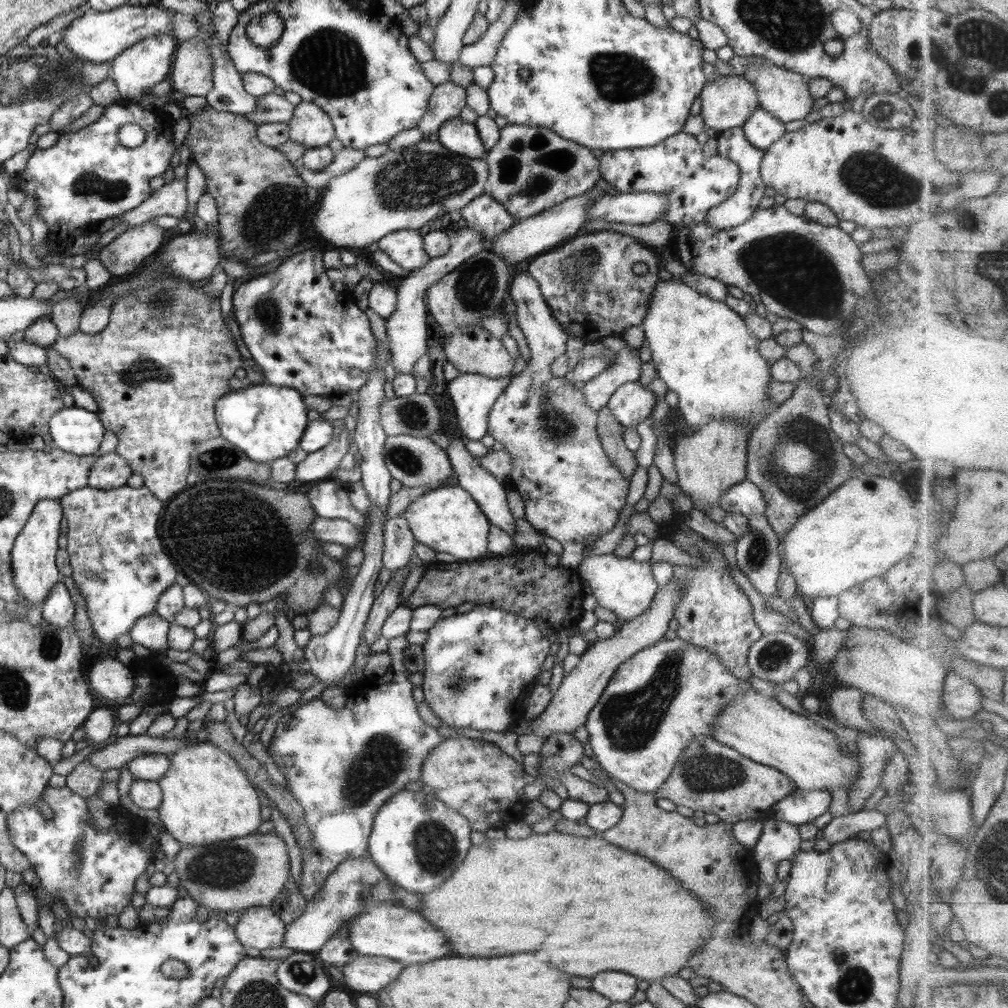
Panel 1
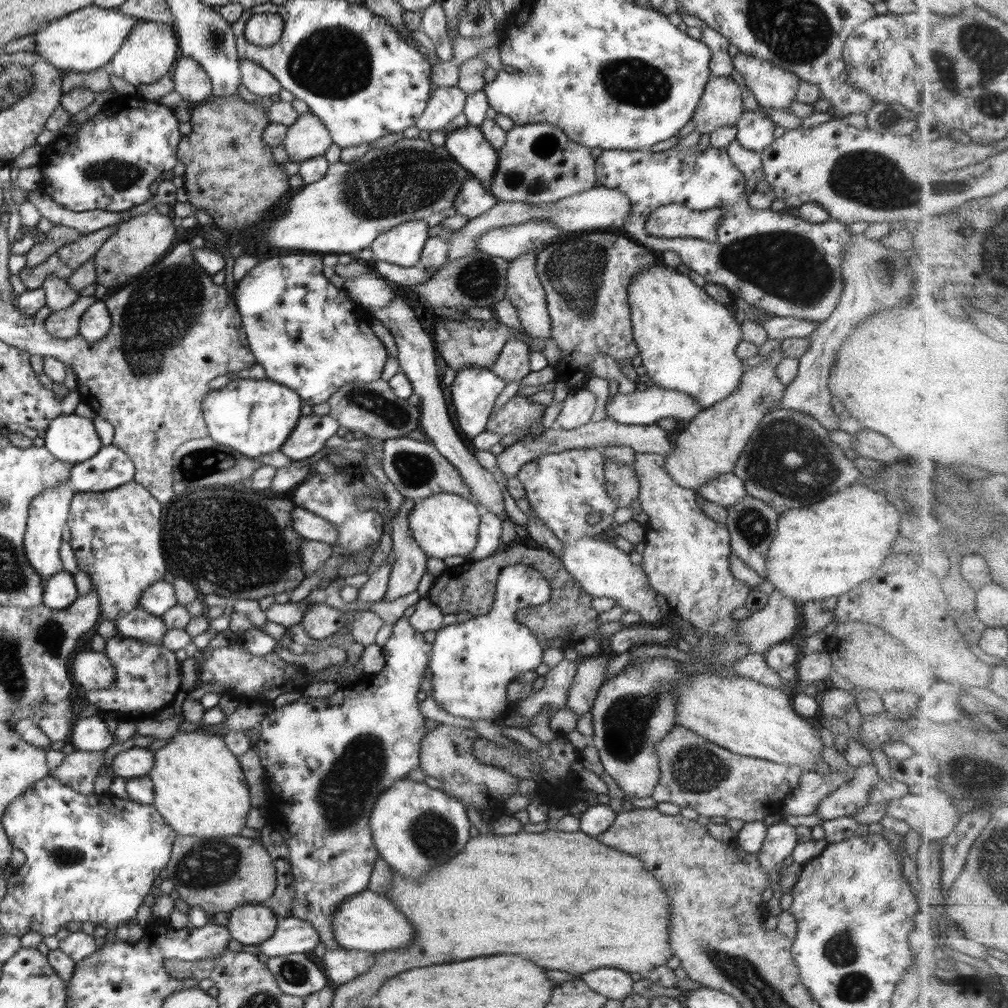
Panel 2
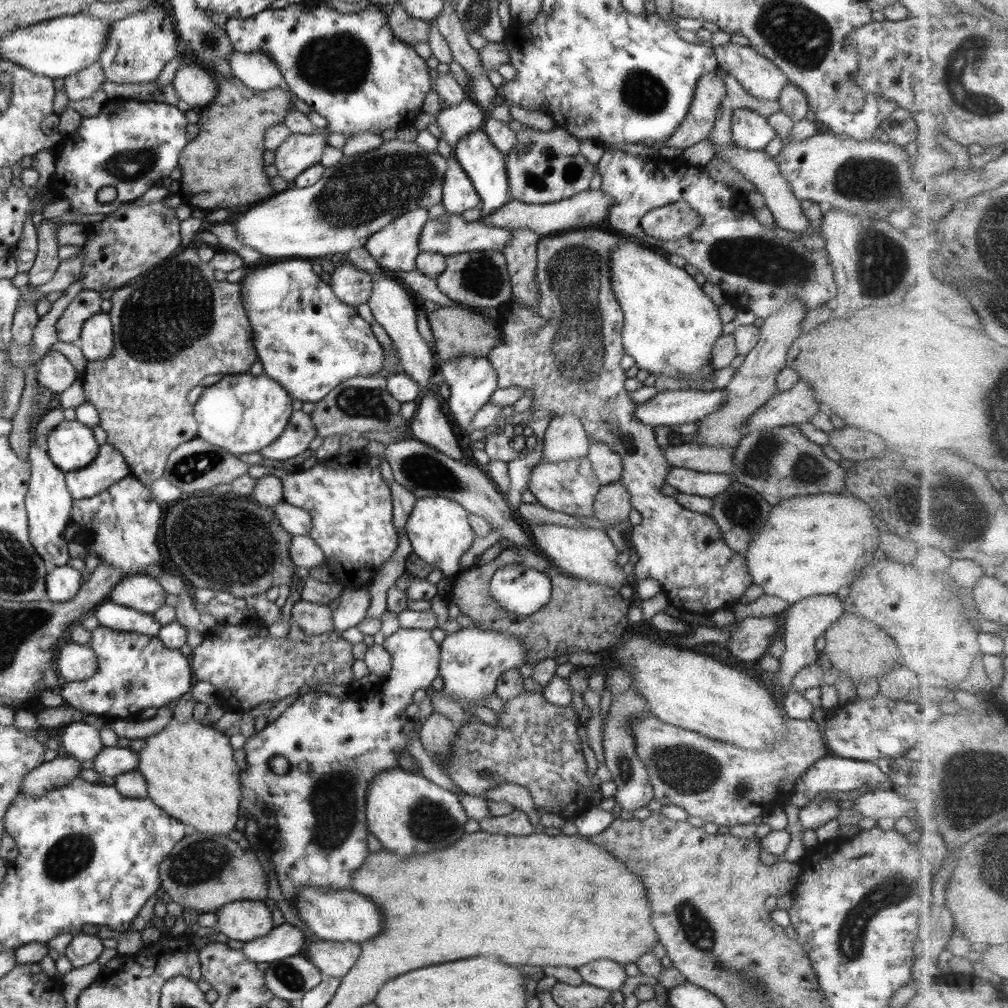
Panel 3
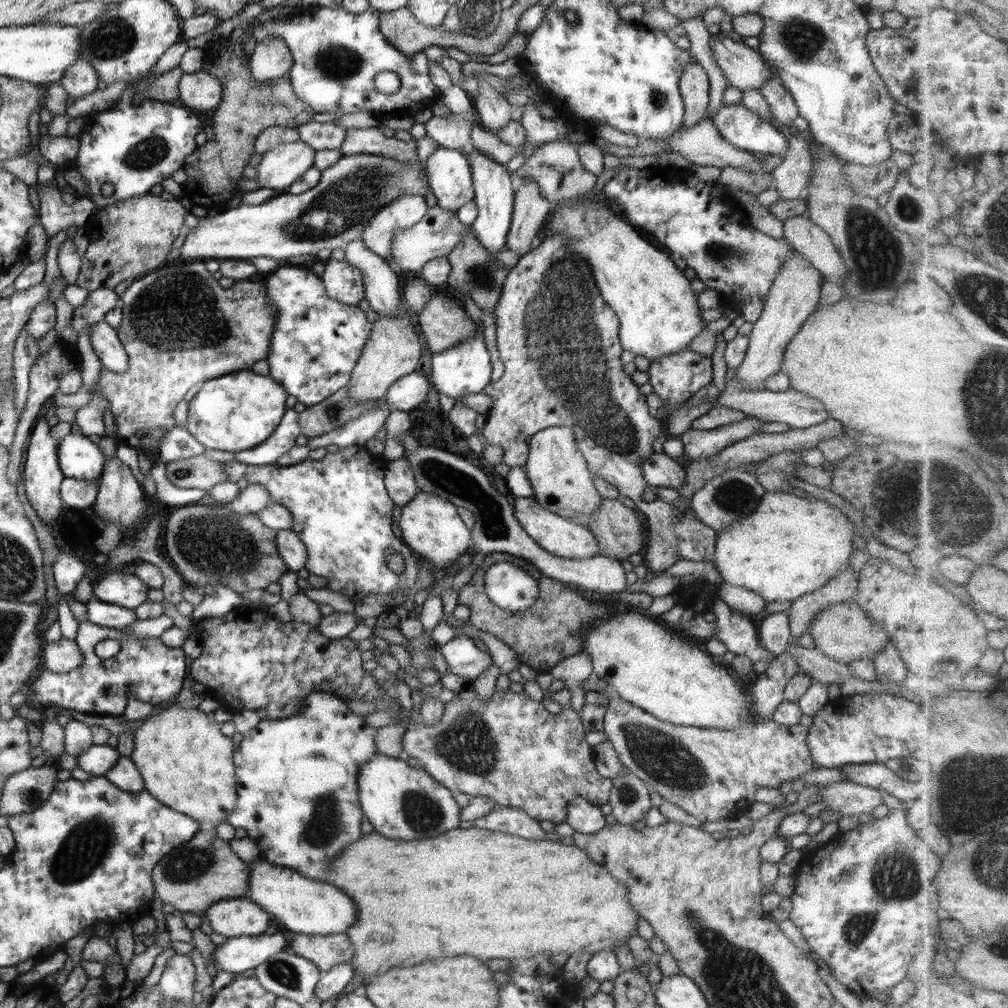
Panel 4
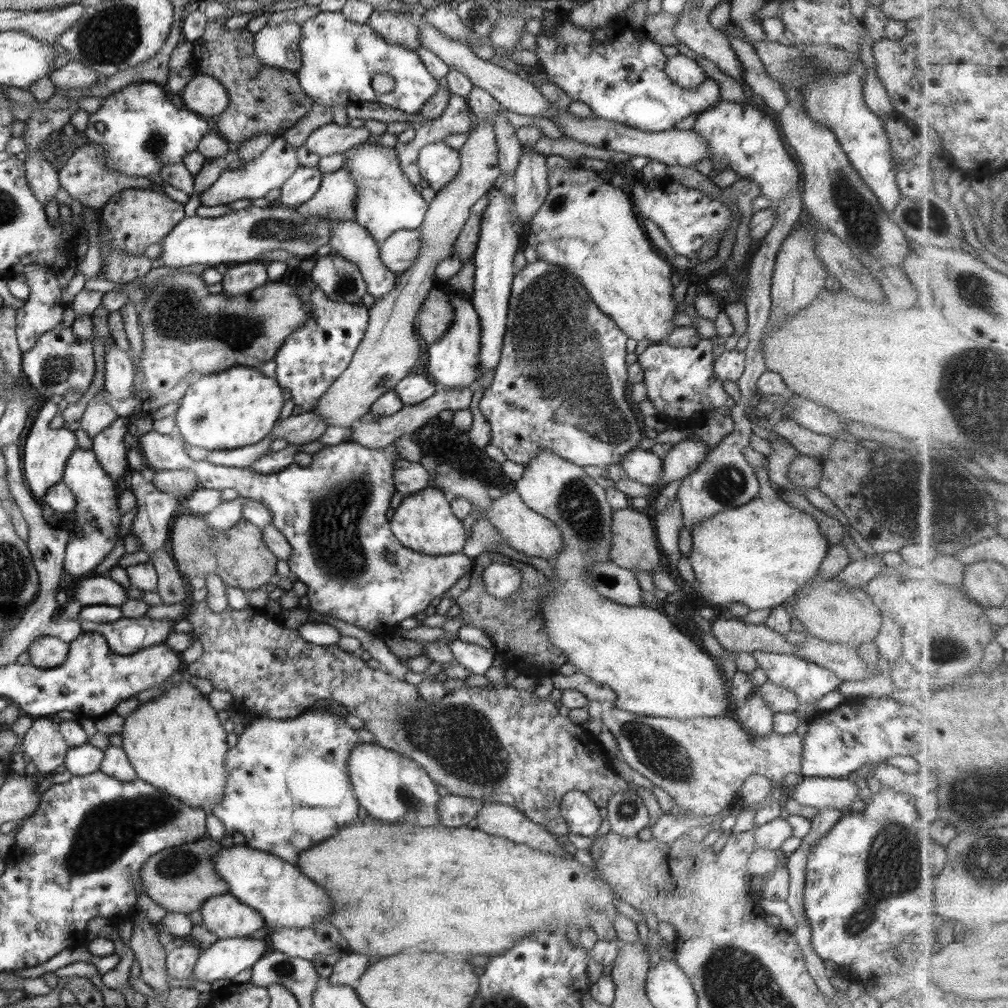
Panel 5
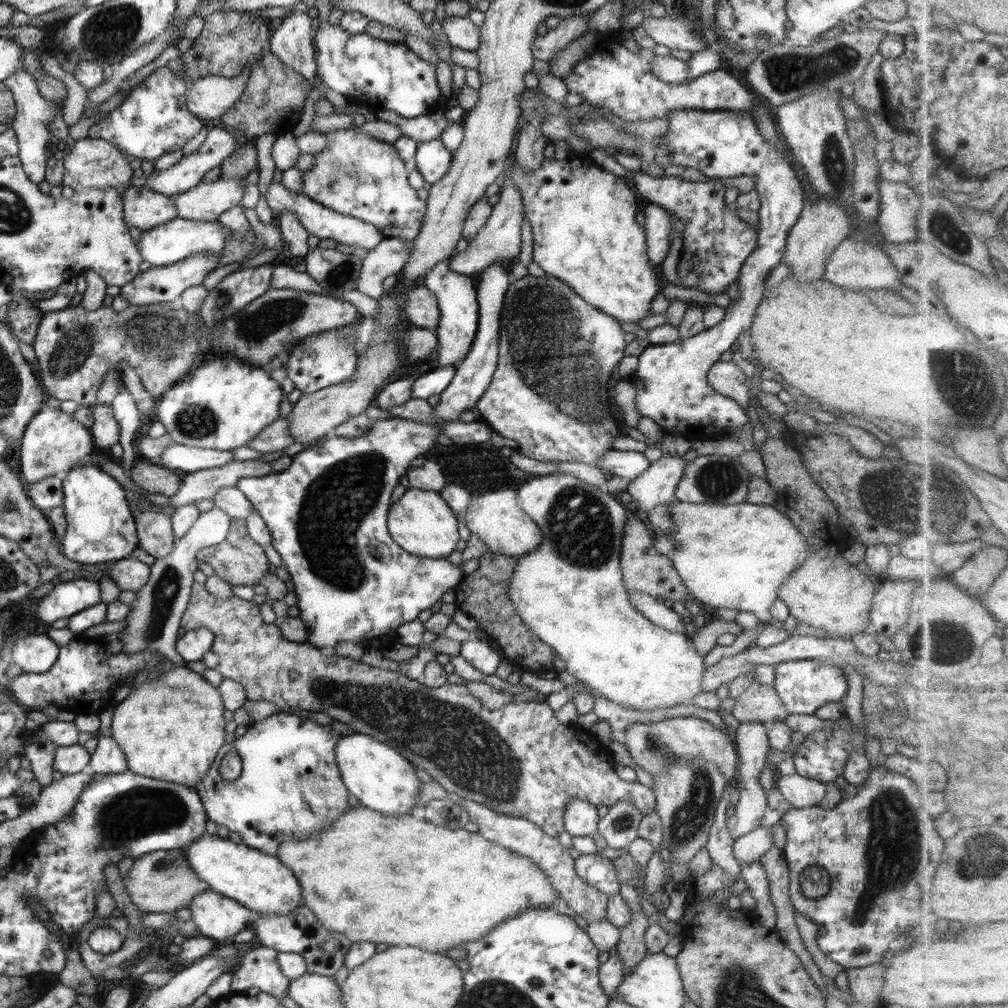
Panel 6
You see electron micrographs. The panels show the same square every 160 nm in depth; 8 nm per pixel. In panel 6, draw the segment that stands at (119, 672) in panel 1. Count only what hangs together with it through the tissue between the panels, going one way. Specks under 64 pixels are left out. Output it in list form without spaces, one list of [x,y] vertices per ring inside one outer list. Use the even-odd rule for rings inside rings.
[[[45,634],[16,638],[12,645],[12,660],[23,672],[45,673],[53,668],[60,657],[60,647]]]

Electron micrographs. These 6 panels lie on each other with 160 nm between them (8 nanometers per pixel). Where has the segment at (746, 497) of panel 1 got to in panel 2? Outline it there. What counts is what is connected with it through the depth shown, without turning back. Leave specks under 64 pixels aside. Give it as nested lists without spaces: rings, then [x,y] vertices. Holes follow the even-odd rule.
[[[733,472],[721,474],[697,488],[695,492],[700,493],[707,501],[723,507],[732,506],[748,495],[745,482]]]

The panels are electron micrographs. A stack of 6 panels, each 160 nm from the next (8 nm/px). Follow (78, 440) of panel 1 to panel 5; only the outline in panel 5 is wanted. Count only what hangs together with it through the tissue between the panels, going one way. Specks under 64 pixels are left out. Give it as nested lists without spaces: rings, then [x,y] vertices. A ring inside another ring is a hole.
[[[81,447],[69,456],[65,466],[64,484],[67,484],[78,498],[78,505],[70,512],[70,521],[76,523],[77,535],[69,539],[63,562],[66,574],[76,580],[76,576],[88,576],[88,572],[92,572],[104,560],[104,556],[114,548],[118,540],[121,517],[118,510],[120,488],[112,482],[94,450]]]

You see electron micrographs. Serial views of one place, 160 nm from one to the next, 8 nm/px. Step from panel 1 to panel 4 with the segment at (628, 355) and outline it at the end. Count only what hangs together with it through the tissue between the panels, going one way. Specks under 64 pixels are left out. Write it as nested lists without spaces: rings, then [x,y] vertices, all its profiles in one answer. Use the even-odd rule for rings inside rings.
[[[563,426],[546,427],[529,440],[529,454],[525,468],[534,487],[534,497],[540,506],[562,518],[587,527],[591,514],[602,502],[603,496],[594,488],[588,461],[577,447],[574,430]]]

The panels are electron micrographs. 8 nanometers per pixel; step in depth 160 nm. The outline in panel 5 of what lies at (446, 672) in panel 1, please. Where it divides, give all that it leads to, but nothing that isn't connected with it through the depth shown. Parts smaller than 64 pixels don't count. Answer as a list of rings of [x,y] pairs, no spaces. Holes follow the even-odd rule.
[[[493,562],[484,570],[482,579],[486,593],[498,600],[506,600],[520,589],[523,574],[518,566]],[[460,639],[454,640],[449,648],[456,662],[468,668],[472,674],[485,675],[497,655],[497,653],[488,652],[486,646],[477,646]]]

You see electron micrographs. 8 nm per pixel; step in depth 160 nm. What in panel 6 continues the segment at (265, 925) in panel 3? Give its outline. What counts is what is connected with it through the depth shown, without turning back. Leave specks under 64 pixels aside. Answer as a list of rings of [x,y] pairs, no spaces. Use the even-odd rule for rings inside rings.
[[[212,889],[197,894],[188,908],[192,911],[191,919],[198,926],[199,934],[216,942],[233,939],[238,932],[250,929],[251,922],[258,915]]]

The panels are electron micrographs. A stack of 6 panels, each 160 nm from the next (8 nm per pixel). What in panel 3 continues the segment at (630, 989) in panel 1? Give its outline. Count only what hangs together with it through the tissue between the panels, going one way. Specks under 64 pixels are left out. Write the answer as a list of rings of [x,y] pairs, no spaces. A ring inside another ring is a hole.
[[[606,959],[589,962],[577,971],[584,983],[607,991],[619,990],[627,978],[623,965]]]

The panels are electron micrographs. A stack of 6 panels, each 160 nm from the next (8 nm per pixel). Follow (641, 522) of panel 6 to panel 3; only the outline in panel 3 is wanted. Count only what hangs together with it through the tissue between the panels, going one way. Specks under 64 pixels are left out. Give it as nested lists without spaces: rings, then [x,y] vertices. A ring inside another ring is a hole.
[[[622,481],[601,485],[595,496],[594,506],[595,517],[605,524],[604,530],[628,519],[633,508],[631,494]]]

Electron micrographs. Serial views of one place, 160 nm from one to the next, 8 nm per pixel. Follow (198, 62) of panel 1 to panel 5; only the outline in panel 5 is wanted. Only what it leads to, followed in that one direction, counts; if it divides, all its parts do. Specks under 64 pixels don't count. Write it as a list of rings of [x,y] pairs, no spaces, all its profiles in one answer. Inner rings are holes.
[[[196,73],[179,95],[185,108],[202,117],[217,116],[230,104],[230,96],[222,83],[202,73]]]

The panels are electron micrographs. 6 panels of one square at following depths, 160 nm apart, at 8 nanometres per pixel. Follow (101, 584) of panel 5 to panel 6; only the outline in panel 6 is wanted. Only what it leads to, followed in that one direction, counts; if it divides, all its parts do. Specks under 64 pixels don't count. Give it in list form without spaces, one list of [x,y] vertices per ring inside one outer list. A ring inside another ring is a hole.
[[[69,580],[55,584],[47,596],[40,599],[34,614],[44,624],[67,619],[82,610],[90,609],[102,601],[99,582],[94,580]]]

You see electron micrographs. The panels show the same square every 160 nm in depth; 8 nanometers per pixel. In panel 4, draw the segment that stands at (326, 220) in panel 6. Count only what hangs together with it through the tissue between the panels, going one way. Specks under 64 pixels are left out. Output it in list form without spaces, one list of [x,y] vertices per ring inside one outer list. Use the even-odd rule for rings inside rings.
[[[362,240],[352,241],[344,248],[344,258],[363,276],[365,298],[379,316],[397,316],[403,312],[400,278],[388,261],[368,250]]]

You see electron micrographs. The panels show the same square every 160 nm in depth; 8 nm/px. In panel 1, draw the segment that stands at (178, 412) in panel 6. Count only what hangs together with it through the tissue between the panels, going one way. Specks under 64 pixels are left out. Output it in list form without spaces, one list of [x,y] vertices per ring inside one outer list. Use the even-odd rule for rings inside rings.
[[[263,382],[243,389],[231,390],[216,401],[215,415],[220,437],[243,450],[254,462],[274,462],[299,447],[308,426],[308,409],[296,389]]]

